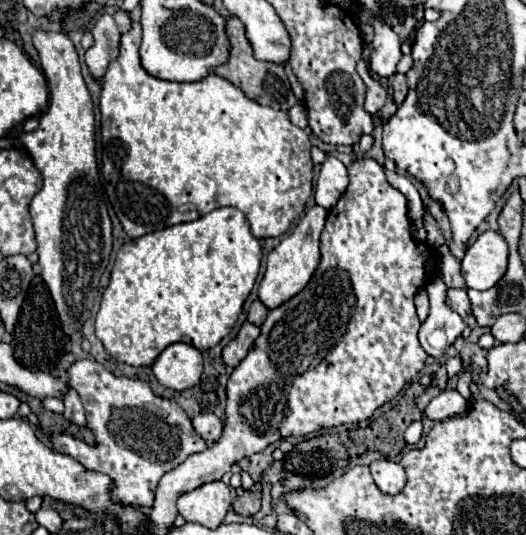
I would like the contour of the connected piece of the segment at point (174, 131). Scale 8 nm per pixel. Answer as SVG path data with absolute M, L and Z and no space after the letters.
M132 22L132 30L122 34L120 56L108 66L102 78L99 97L102 142L108 158L112 158L102 160L102 176L106 194L124 232L130 238L140 238L148 232L162 230L164 224L174 226L190 222L222 206L242 210L258 240L288 232L312 194L314 164L306 132L294 126L286 112L248 100L238 86L216 74L208 74L198 82L166 82L152 78L140 64L140 38L140 24Z

